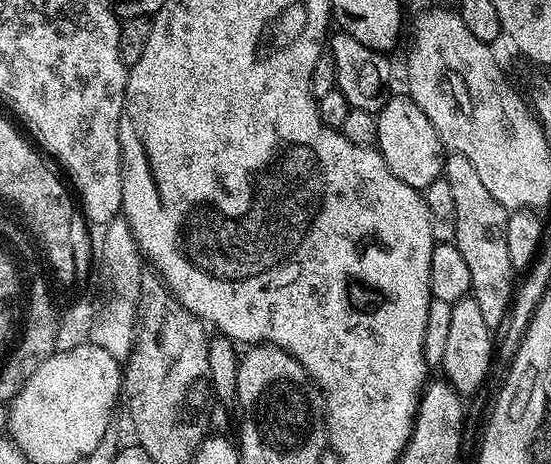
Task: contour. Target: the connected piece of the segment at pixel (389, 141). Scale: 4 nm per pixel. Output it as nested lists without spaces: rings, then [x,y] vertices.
[[[391,95],[384,107],[376,113],[376,117],[378,122],[376,149],[383,156],[388,170],[396,178],[401,180],[401,182],[407,183],[410,187],[425,190],[429,184],[436,182],[443,175],[446,167],[446,156],[444,155],[442,140],[437,136],[437,132],[428,120],[427,115],[424,114],[424,111],[420,110],[420,106],[409,95]]]

